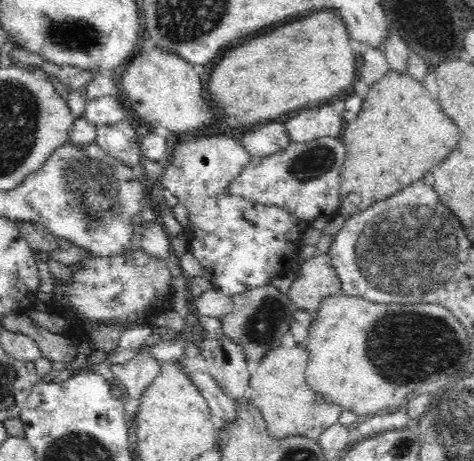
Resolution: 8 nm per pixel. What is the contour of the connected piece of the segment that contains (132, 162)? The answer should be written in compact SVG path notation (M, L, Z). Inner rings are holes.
M128 120L97 128L96 144L104 153L116 158L124 165L140 171L140 138Z

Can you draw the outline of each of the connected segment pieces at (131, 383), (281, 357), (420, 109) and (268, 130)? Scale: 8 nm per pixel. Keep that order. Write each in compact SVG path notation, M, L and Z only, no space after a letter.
M147 346L125 364L111 366L115 374L116 383L126 388L125 417L134 422L139 408L140 396L149 384L159 375L162 365L158 363L149 351L152 346Z
M280 346L262 356L260 366L250 377L247 396L256 405L264 417L268 432L272 438L304 436L317 439L333 424L339 422L343 408L324 400L320 393L312 392L306 384L306 364L308 352L300 346L294 348Z
M388 70L379 82L376 82L368 95L363 98L362 111L355 120L345 122L340 139L347 149L347 158L340 171L340 206L337 214L348 219L351 215L364 212L378 200L386 200L392 194L404 190L408 184L418 182L426 176L426 172L440 164L458 144L458 128L456 124L440 110L438 100L430 98L430 92L424 84L410 76L407 72L398 74Z
M270 122L264 126L248 126L252 132L243 134L241 144L251 157L265 158L281 152L291 142L284 122Z

